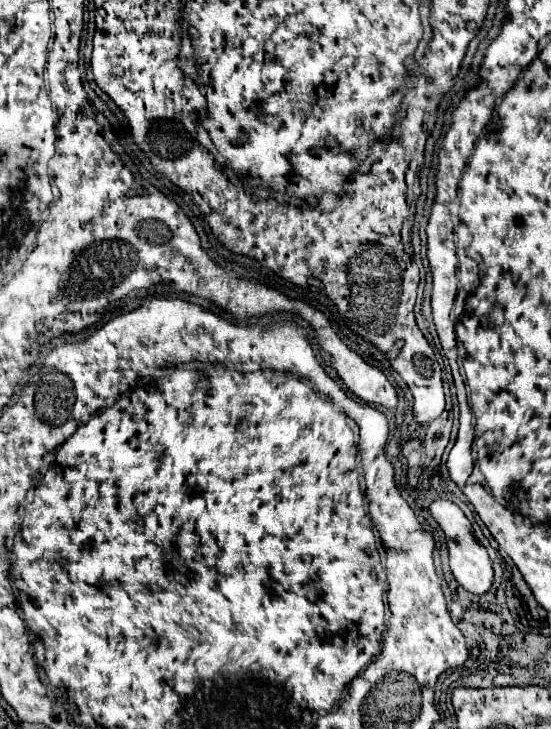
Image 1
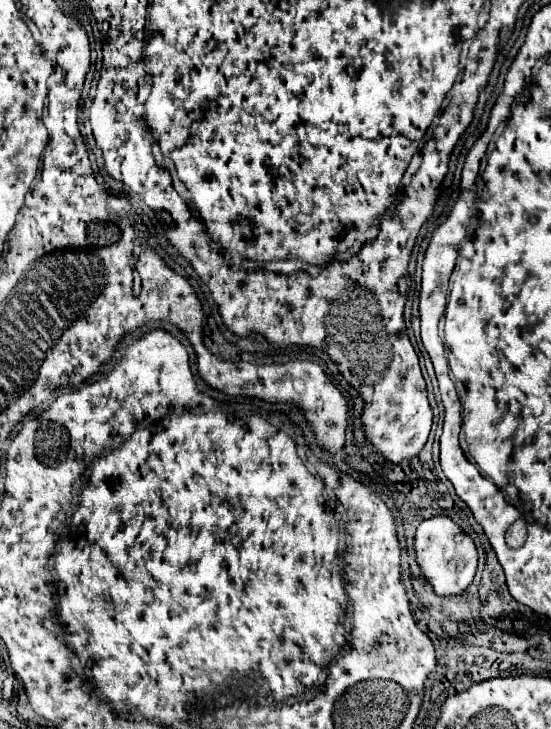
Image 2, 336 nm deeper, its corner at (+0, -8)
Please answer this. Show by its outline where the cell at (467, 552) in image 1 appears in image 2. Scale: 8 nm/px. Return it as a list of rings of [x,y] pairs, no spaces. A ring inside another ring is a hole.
[[[446,515],[424,519],[416,529],[416,561],[438,595],[460,595],[472,583],[478,563],[474,541]]]

